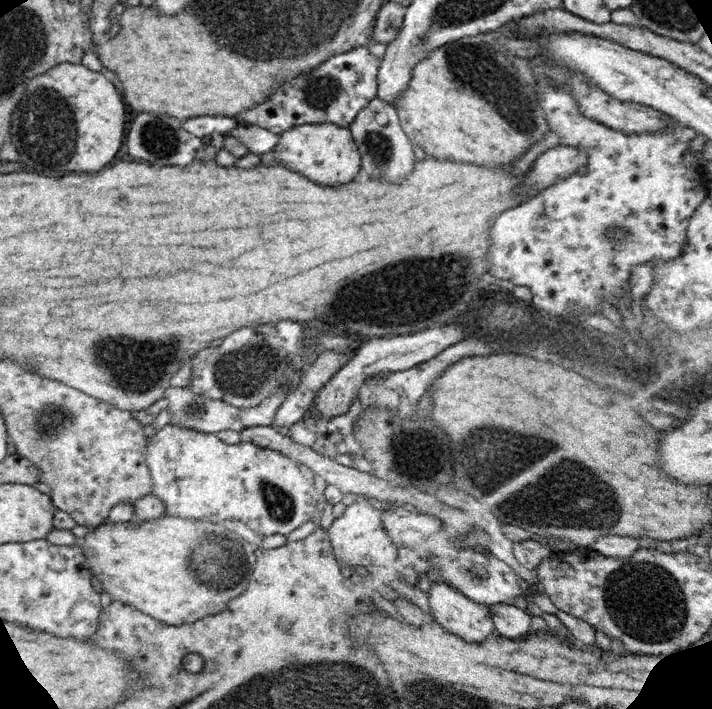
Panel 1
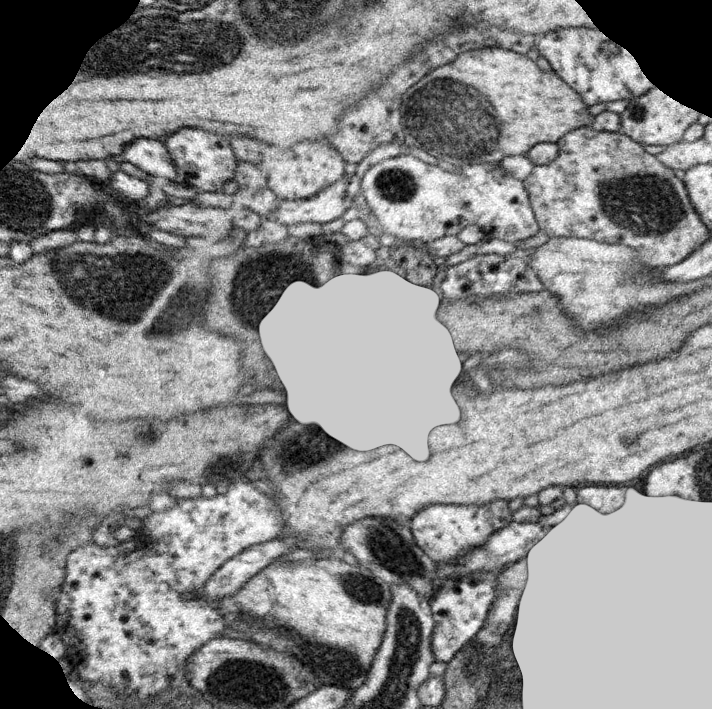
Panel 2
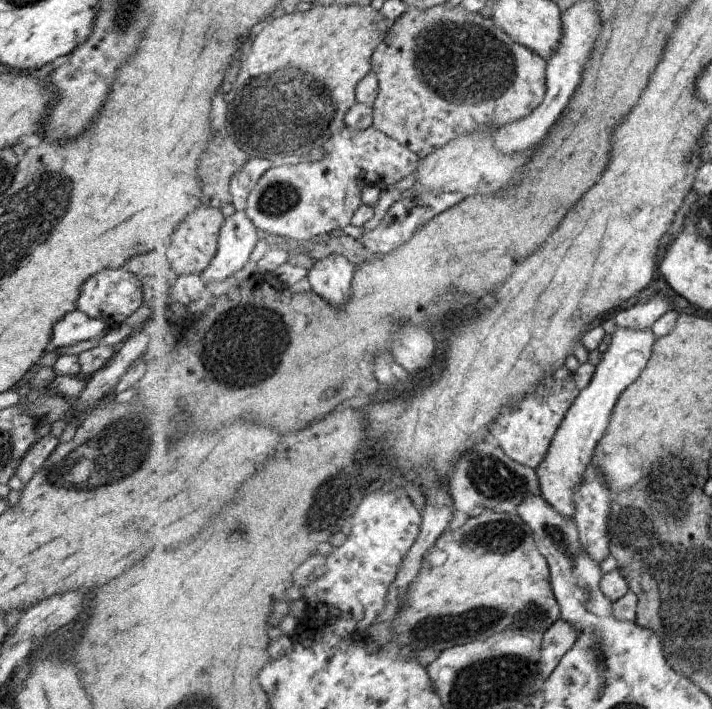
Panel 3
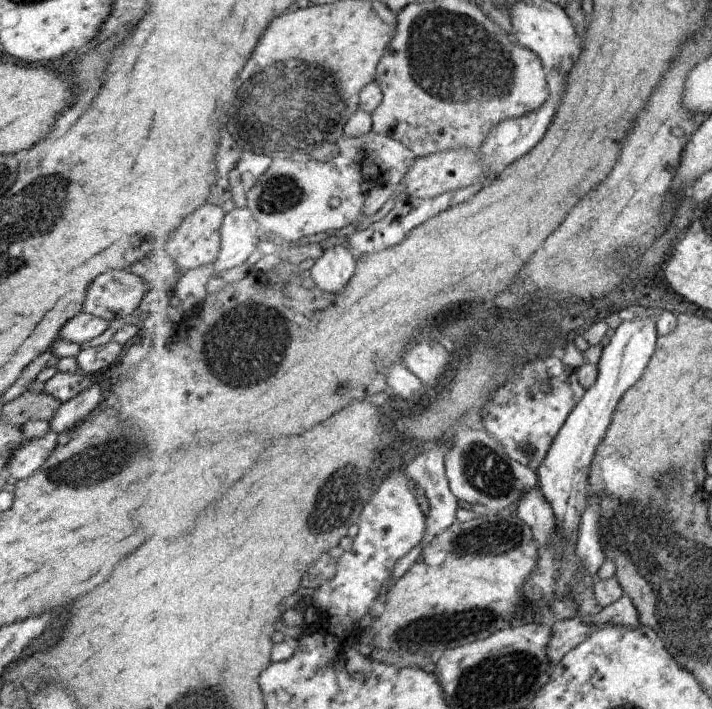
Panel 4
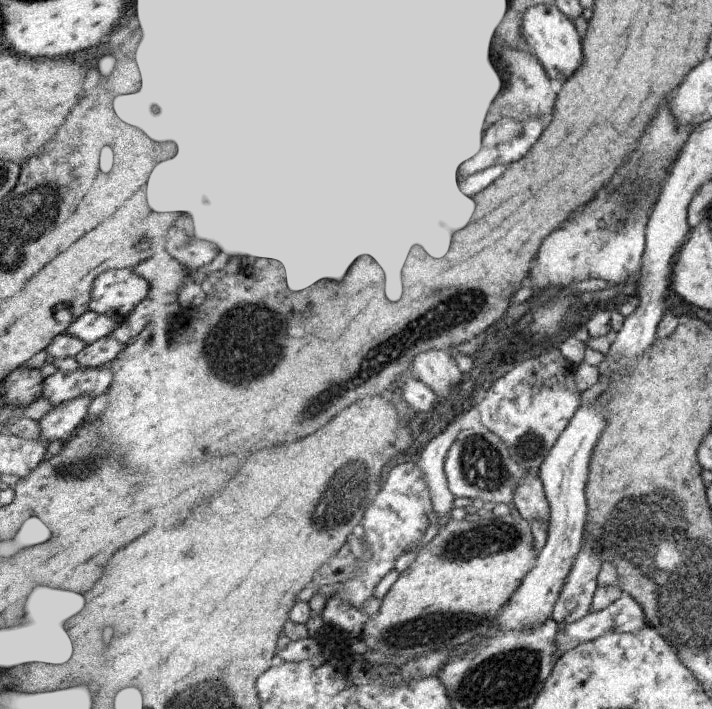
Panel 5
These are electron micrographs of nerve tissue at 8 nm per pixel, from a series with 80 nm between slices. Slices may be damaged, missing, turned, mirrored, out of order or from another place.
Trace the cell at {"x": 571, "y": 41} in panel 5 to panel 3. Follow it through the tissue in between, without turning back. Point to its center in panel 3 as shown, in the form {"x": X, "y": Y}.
{"x": 537, "y": 23}

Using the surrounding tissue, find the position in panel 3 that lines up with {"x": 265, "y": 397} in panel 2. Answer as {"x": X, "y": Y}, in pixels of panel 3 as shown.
{"x": 313, "y": 419}

